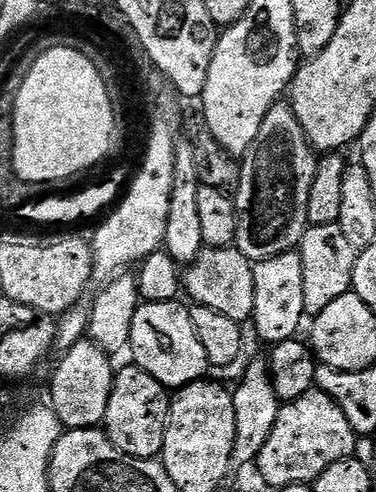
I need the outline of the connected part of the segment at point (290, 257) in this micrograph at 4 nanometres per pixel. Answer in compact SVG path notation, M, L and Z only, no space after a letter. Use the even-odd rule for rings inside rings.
M298 251L282 252L268 260L260 260L254 265L255 289L253 290L253 308L251 320L255 332L267 343L274 346L286 340L296 339L300 335L299 323L305 317L305 290L301 274L301 258Z

